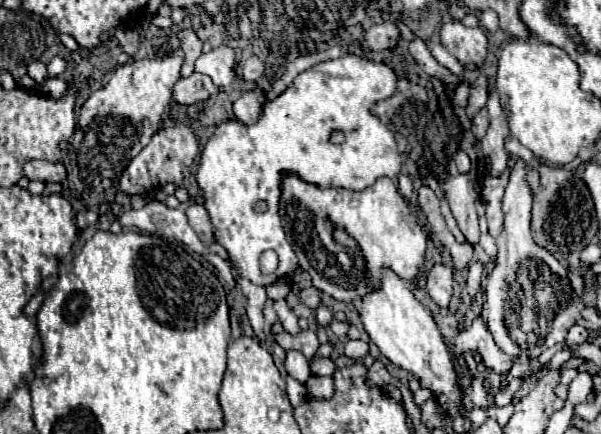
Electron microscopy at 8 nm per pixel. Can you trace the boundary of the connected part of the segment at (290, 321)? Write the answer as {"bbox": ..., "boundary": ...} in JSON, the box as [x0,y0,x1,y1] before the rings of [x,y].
{"bbox":[274,299,302,335],"boundary":[[[284,299],[274,301],[274,309],[276,309],[276,315],[278,315],[278,319],[282,321],[284,329],[286,329],[290,335],[300,335],[300,333],[302,333],[300,325],[298,325],[298,317],[290,311],[290,307],[286,305]]]}

